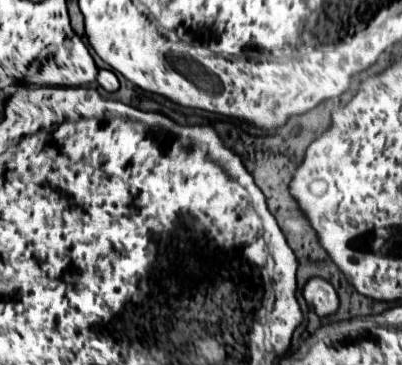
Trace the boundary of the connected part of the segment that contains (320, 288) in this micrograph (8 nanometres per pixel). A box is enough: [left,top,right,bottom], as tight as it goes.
[303,277,339,317]

